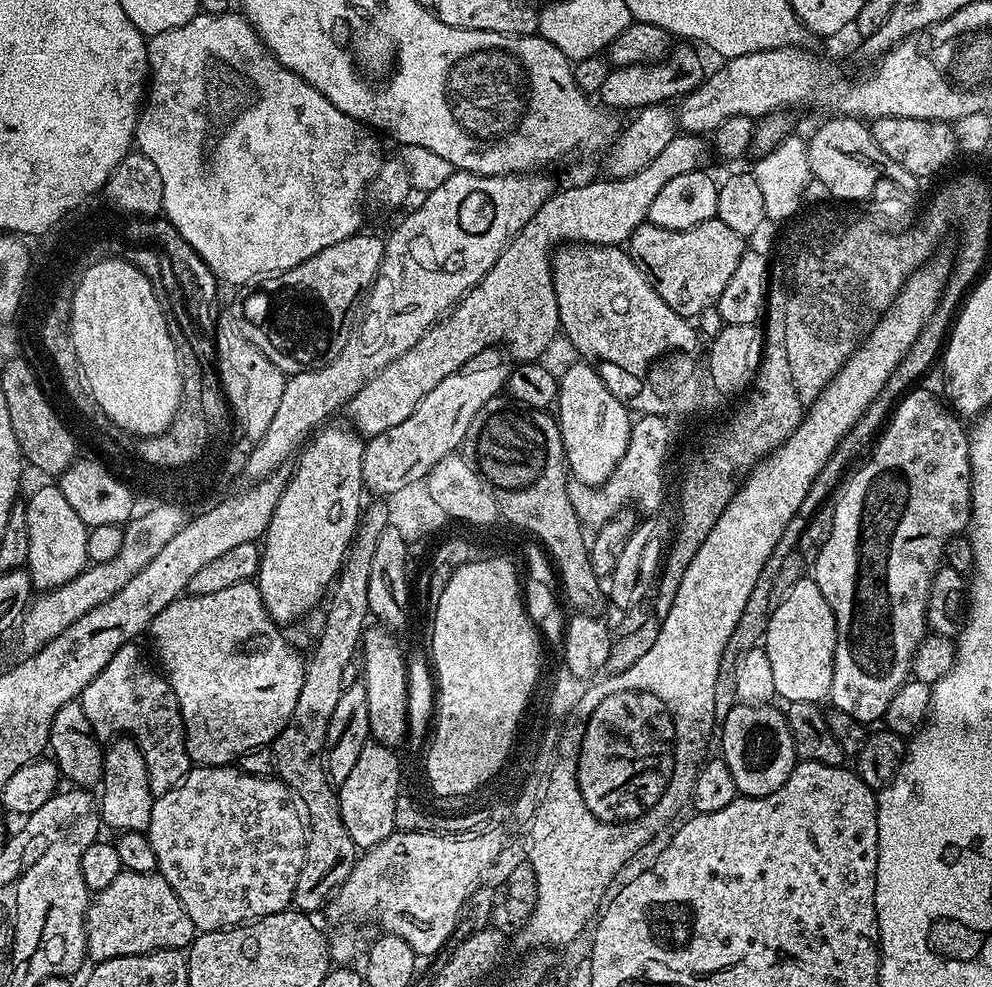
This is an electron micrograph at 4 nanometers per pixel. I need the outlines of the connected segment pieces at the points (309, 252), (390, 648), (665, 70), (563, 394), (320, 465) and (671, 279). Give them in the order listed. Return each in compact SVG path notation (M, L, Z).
M236 10L217 16L198 14L186 22L186 26L178 26L151 37L148 40L148 71L150 83L136 123L134 144L142 154L146 154L146 158L150 158L150 162L154 162L162 178L163 215L175 226L180 237L194 246L202 262L210 266L217 281L248 284L259 276L271 277L314 258L314 254L326 250L326 246L334 246L361 231L360 223L364 216L360 213L360 203L363 200L365 203L366 193L372 179L379 174L382 163L377 133L359 120L342 114L342 110L338 110L338 106L334 106L334 102L330 102L310 82L282 66L282 62L278 62L276 55L264 45L260 35L253 30L252 23L243 14Z
M383 626L365 627L362 635L362 683L366 686L366 707L370 709L369 737L393 750L405 743L408 734L406 652L400 649L393 633Z
M673 47L670 55L659 64L635 64L612 68L608 73L606 82L602 82L602 90L598 93L598 100L603 107L609 110L616 108L633 108L639 110L649 108L651 104L663 104L683 98L693 92L703 82L706 67L700 61L700 56L695 52L695 47Z
M591 363L572 364L558 380L558 395L555 407L558 411L560 437L564 443L564 459L571 475L581 484L600 486L618 466L630 442L633 417L628 417L628 408L604 385L604 380L591 368Z
M321 427L307 441L308 449L301 454L300 461L296 464L296 473L291 473L282 498L270 518L268 530L262 537L258 587L270 618L281 626L287 626L291 620L302 619L320 599L320 603L325 599L330 585L340 574L340 568L344 565L348 550L352 547L352 539L360 525L360 499L366 496L362 478L365 441L351 427L328 427Z
M715 218L686 230L666 230L662 226L645 222L632 231L630 241L631 258L642 270L650 286L654 286L654 290L668 303L670 310L674 310L679 316L685 318L699 317L700 313L715 305L722 290L726 290L726 282L730 282L730 277L738 266L738 258L742 258L745 250L745 237L730 230L726 222Z

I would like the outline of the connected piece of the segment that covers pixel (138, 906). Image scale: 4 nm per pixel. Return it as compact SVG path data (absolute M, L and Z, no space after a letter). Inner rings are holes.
M120 871L106 890L91 897L84 919L87 959L92 962L157 952L163 948L187 949L196 939L198 930L190 922L190 914L178 902L178 894L156 872L138 874Z

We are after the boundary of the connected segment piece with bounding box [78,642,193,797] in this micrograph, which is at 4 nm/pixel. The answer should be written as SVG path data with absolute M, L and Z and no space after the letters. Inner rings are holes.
M136 642L123 644L97 674L95 682L82 690L78 703L84 712L91 713L92 700L96 700L95 727L116 732L112 734L131 736L142 750L142 758L146 758L150 790L153 797L157 797L174 790L174 786L183 782L193 763L186 750L182 710L172 685L155 667L152 669L148 665L138 645Z

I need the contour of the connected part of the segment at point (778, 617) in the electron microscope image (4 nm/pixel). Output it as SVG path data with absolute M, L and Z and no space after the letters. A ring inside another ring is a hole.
M815 579L796 580L789 592L782 595L780 612L771 613L768 618L768 629L765 631L762 646L770 658L770 667L774 670L774 690L777 697L784 702L823 701L831 693L834 678L834 650L836 649L836 619L832 613L830 602L822 598L822 590L818 590Z

